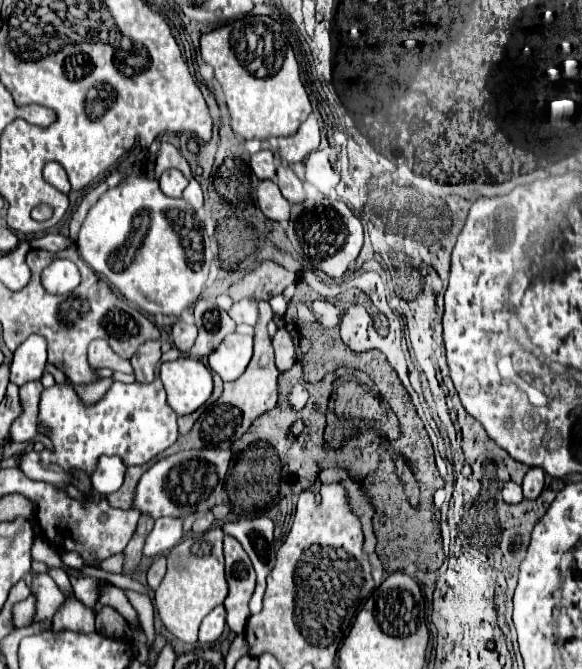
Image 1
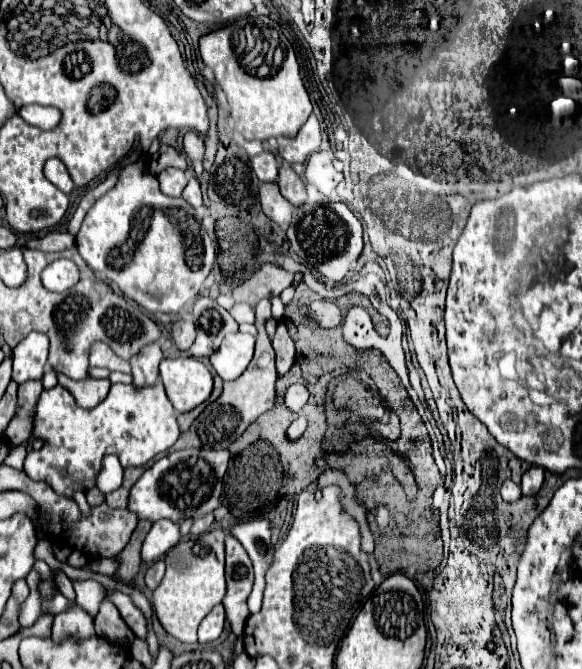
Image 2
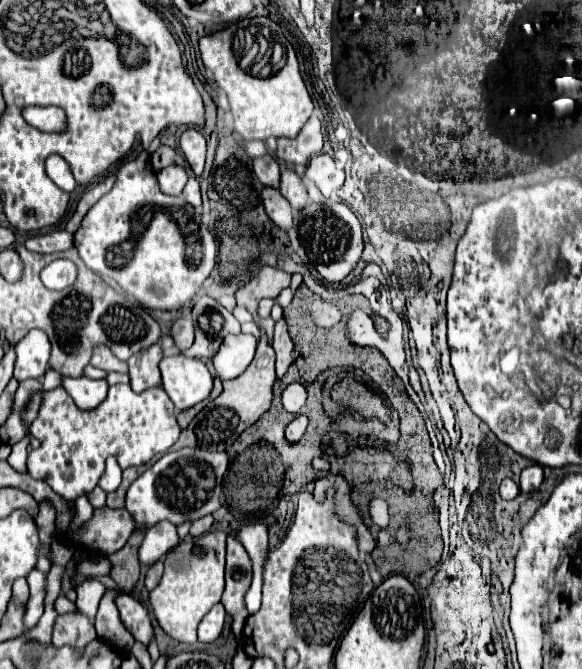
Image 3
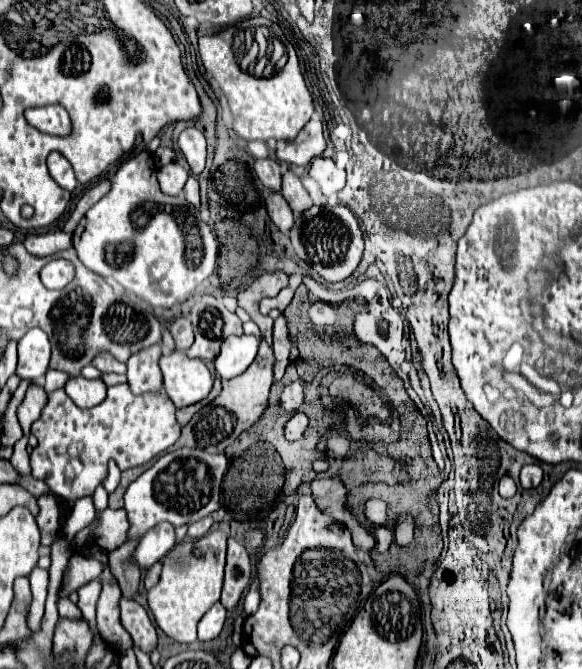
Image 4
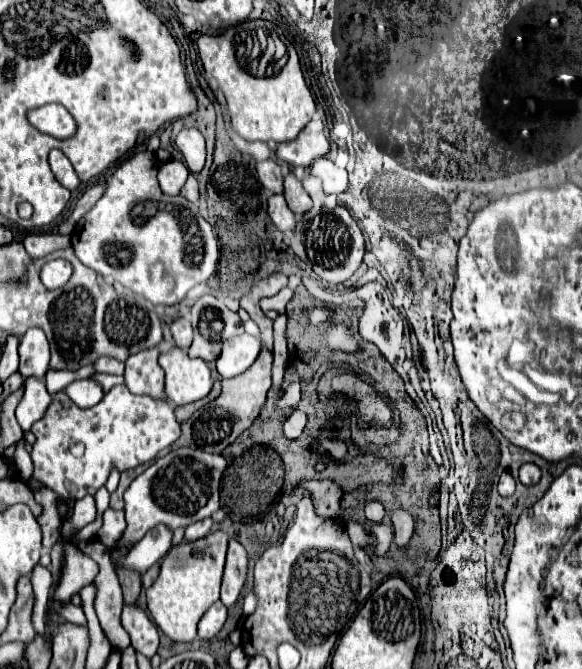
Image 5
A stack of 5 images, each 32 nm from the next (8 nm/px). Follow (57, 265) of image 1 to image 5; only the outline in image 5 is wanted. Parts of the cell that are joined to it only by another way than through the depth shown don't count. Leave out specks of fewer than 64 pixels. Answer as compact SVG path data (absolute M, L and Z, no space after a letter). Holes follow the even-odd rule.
M50 260L42 266L40 280L46 288L62 288L72 278L72 266L68 260Z

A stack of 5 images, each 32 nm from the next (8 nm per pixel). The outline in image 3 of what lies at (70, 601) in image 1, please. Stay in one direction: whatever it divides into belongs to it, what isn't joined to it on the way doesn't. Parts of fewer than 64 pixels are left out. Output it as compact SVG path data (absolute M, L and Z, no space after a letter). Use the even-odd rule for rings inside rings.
M76 610L68 614L60 614L54 624L54 634L52 634L52 644L76 644L76 648L84 648L88 640L94 640L94 624L90 624L90 618Z

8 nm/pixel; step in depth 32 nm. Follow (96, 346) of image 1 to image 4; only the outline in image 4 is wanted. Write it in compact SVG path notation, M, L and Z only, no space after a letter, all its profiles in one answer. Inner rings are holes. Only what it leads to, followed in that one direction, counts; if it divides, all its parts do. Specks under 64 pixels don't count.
M98 352L96 358L92 360L92 366L96 366L102 372L116 372L116 374L126 374L126 364L116 360L110 352Z

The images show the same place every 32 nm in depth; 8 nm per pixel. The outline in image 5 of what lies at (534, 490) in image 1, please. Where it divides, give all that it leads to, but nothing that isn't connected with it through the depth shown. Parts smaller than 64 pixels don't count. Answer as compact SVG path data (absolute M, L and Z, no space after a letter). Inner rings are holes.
M524 464L520 468L520 482L524 486L536 486L540 482L540 476L542 476L542 472L536 464Z

